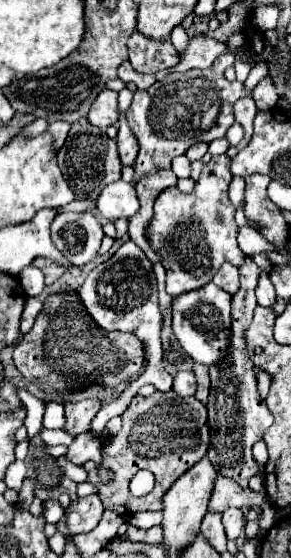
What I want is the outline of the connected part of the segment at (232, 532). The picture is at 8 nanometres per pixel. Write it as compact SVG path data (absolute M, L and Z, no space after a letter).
M238 507L226 509L226 511L222 513L222 523L224 523L224 527L226 527L228 539L238 539L240 533L242 533L242 529L244 529L244 523L246 523L242 509L238 509Z

